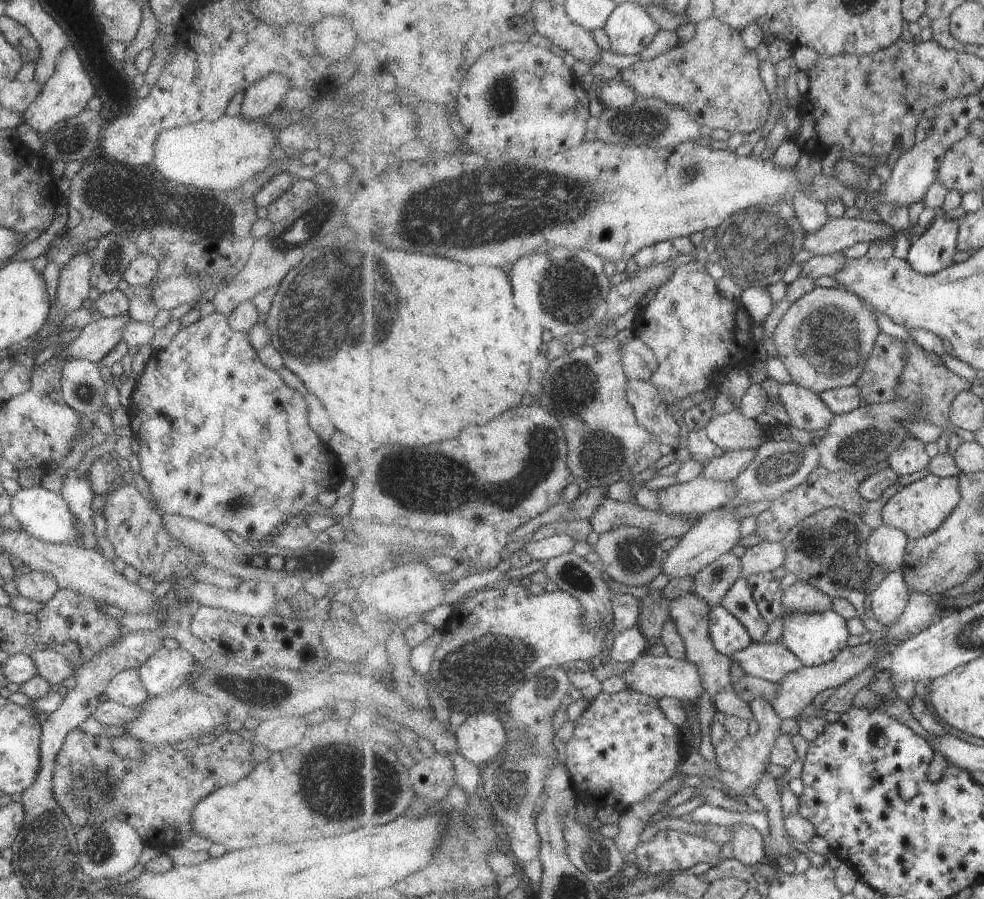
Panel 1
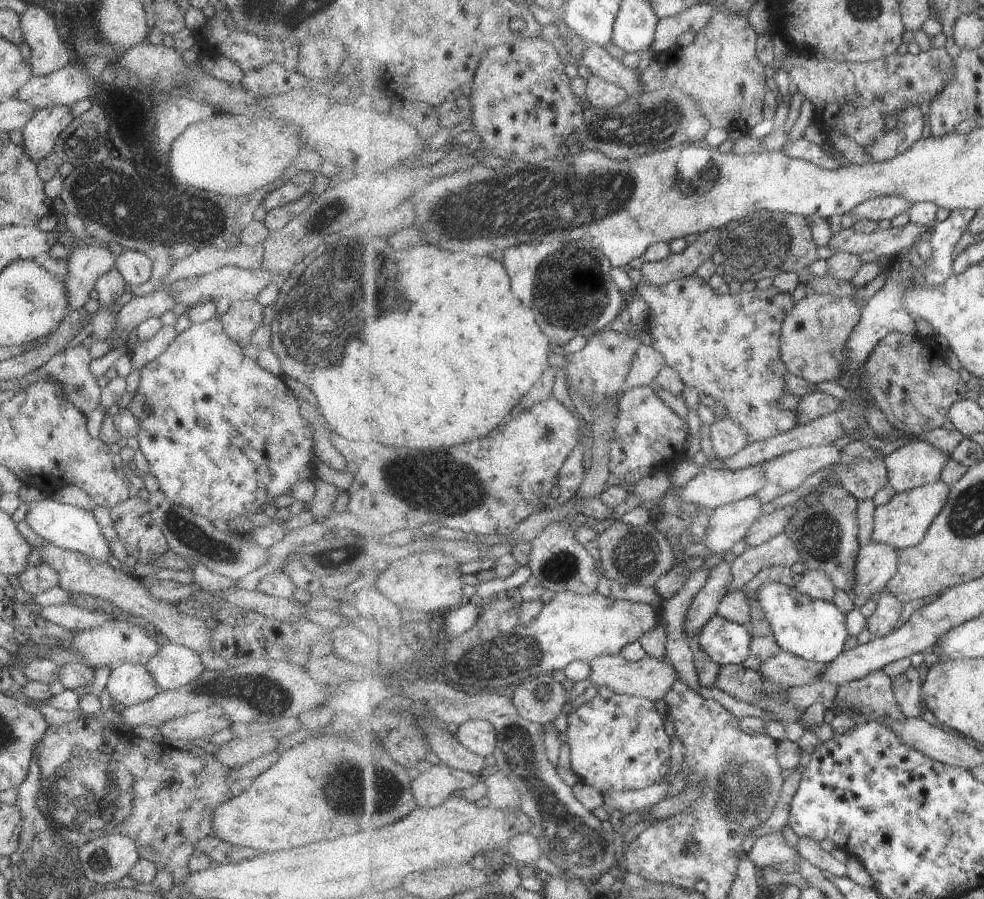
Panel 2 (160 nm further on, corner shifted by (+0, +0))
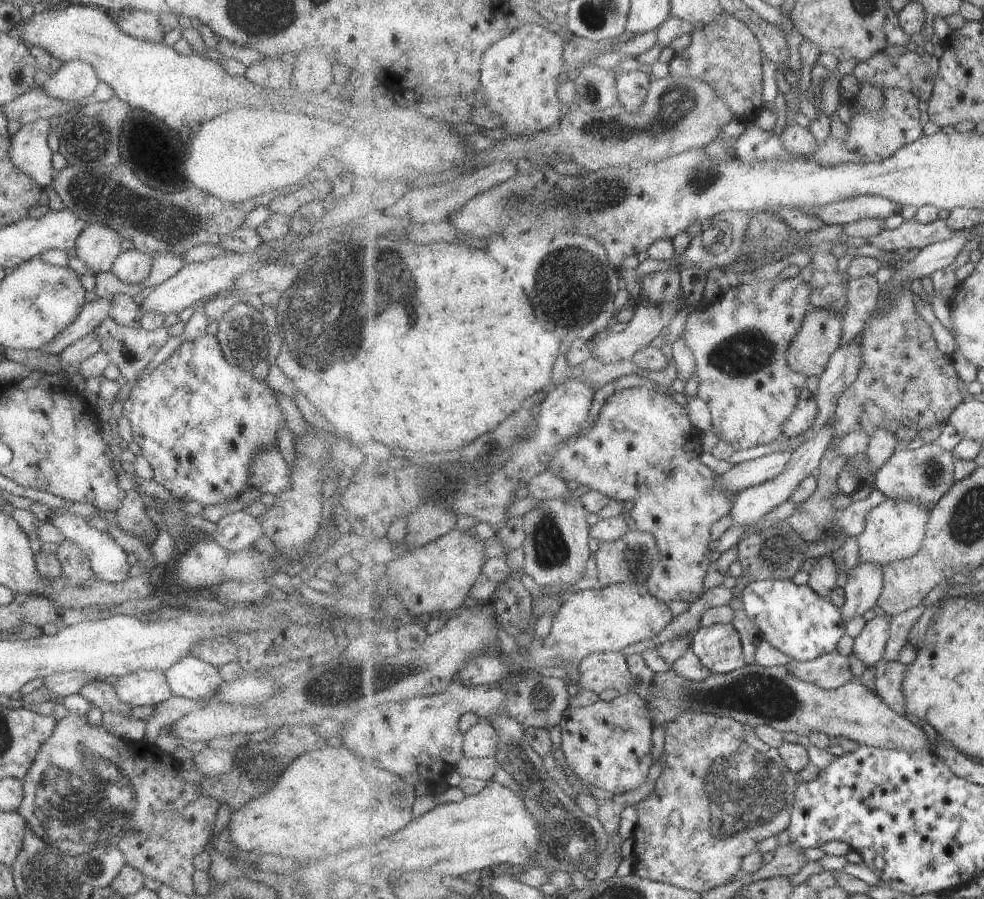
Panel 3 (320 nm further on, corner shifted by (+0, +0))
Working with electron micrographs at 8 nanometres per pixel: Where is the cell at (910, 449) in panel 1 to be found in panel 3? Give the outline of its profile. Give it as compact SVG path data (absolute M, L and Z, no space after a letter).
M936 442L925 443L914 450L896 452L875 474L874 488L879 489L888 499L904 500L924 505L933 510L936 504L954 487L957 482L956 464L958 457L954 451L941 448Z

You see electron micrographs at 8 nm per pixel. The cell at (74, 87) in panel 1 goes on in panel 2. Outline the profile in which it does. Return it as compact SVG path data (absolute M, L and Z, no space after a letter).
M69 106L35 108L31 118L23 126L25 154L38 163L44 157L52 156L53 144L59 132L73 120Z

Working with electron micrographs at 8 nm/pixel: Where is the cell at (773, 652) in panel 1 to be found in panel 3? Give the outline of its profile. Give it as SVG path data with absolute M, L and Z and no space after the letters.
M836 650L812 661L792 659L788 667L800 679L811 681L822 689L837 690L855 683L848 656L839 654Z

